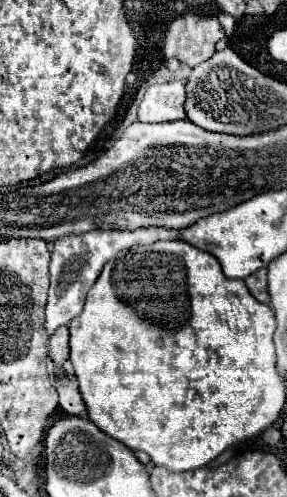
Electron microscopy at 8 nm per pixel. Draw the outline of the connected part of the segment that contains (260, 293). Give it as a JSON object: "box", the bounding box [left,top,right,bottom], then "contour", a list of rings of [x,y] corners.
{"box":[245,269,269,303],"contour":[[[259,269],[257,273],[249,275],[245,279],[251,295],[261,301],[261,303],[269,303],[269,293],[267,293],[267,269]]]}

